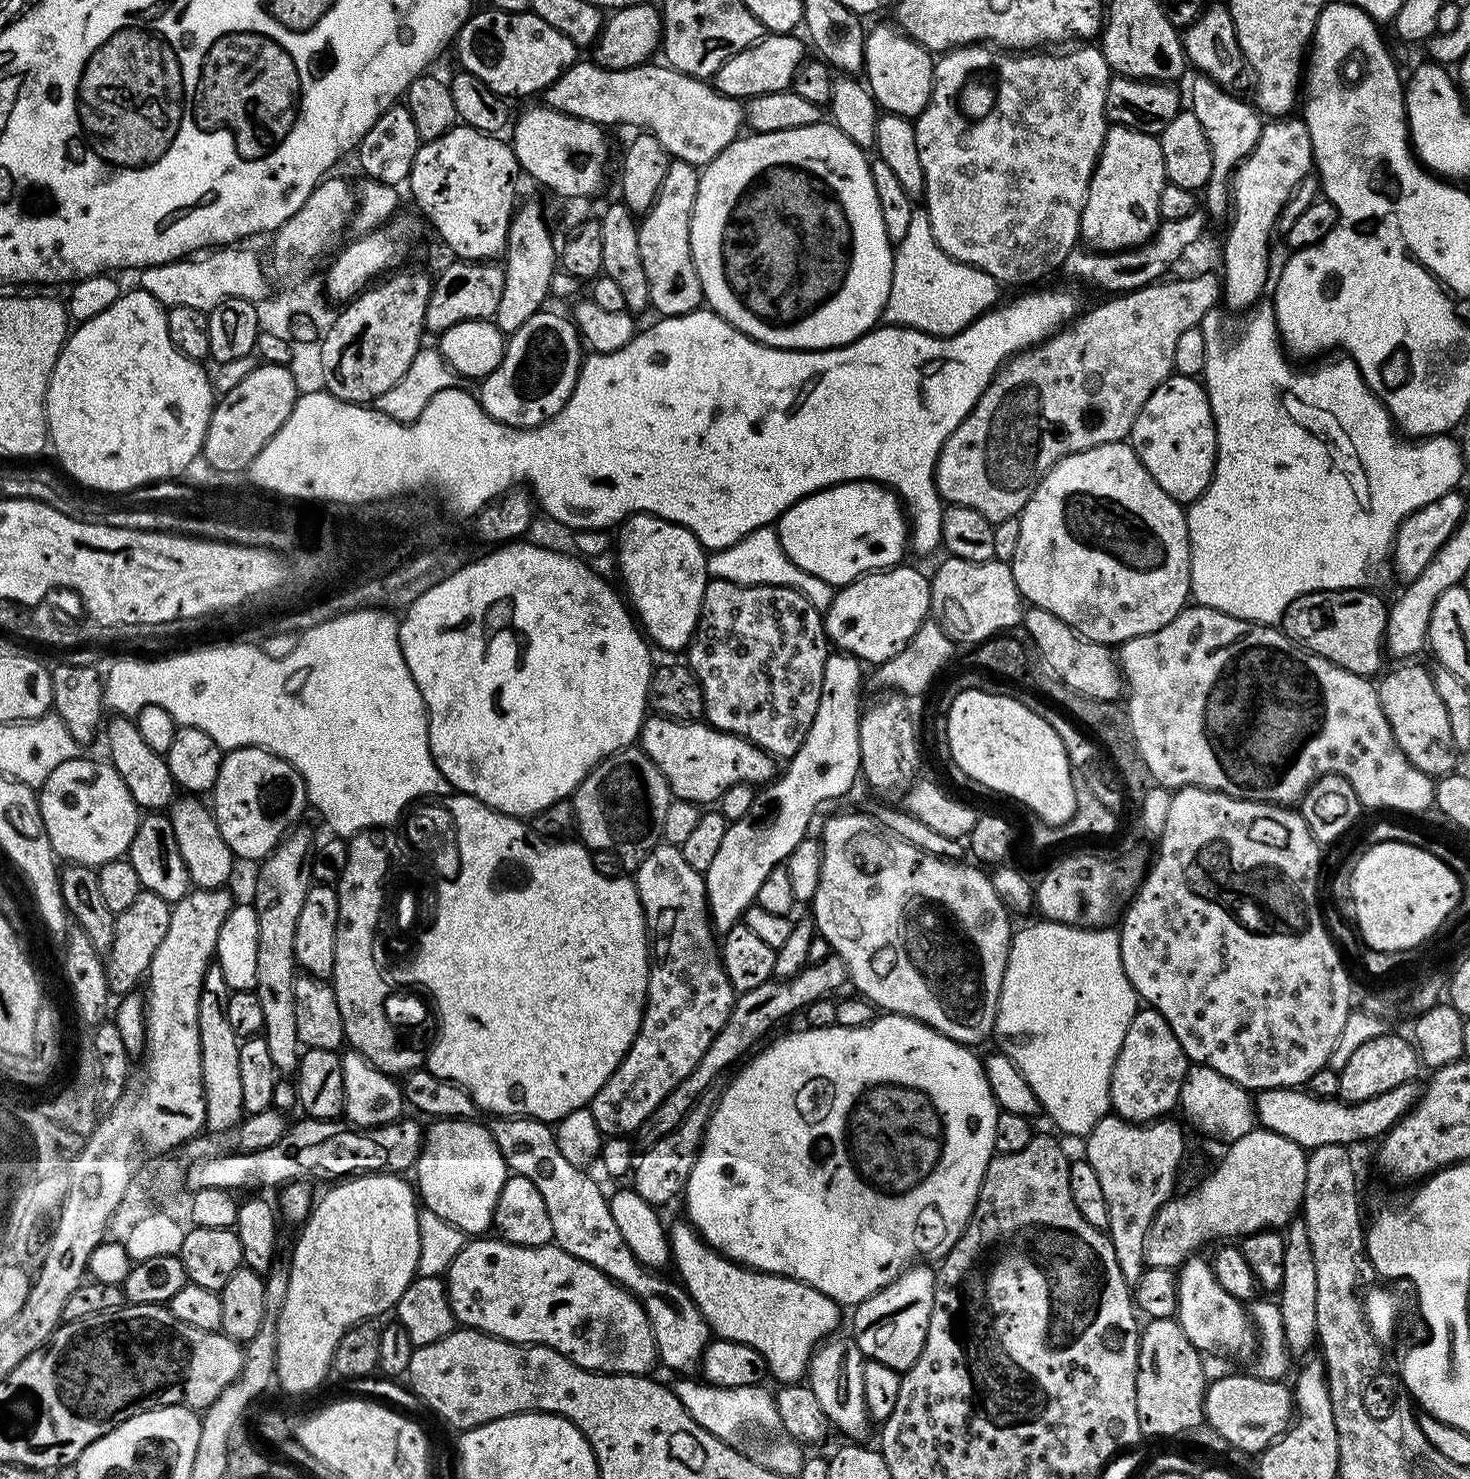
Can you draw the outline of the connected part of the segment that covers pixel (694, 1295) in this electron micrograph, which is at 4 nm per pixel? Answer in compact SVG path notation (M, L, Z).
M687 1222L671 1225L668 1228L668 1241L672 1247L672 1264L680 1275L679 1283L704 1315L709 1329L721 1340L742 1342L758 1350L758 1354L766 1358L771 1379L780 1380L776 1382L781 1385L801 1383L808 1371L808 1364L812 1361L813 1352L839 1329L836 1327L840 1324L841 1305L832 1297L814 1290L800 1280L791 1280L789 1276L775 1276L769 1272L758 1272L755 1268L735 1264L700 1239L700 1233Z

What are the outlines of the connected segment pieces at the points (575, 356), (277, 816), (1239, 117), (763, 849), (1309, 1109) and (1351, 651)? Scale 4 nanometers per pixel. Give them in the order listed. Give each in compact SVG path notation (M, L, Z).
M541 310L526 322L517 332L507 337L504 346L504 357L490 375L485 376L479 385L478 399L480 405L500 424L509 424L512 428L534 428L537 424L543 424L554 414L564 409L564 403L570 398L570 394L576 385L576 379L580 376L582 363L582 337L577 325L571 319L559 316L556 312Z
M233 748L220 761L218 778L210 793L210 807L216 817L222 838L230 846L233 857L259 862L279 846L290 829L300 820L304 808L309 807L308 788L300 771L288 760L276 756L266 748Z
M1197 75L1195 79L1192 84L1190 111L1194 114L1194 118L1198 118L1198 123L1202 126L1202 134L1206 134L1212 159L1212 176L1202 189L1205 204L1203 207L1213 221L1220 219L1223 221L1229 215L1232 203L1230 177L1238 165L1254 150L1265 121L1249 101L1248 105L1246 101L1240 100L1244 98L1226 91L1207 76Z
M839 650L829 651L828 657L826 658L826 674L822 678L822 698L818 698L818 710L814 714L814 722L810 722L810 730L806 734L802 746L787 761L788 769L786 769L785 772L783 769L783 771L781 771L759 795L757 795L754 806L750 806L748 813L742 818L731 821L726 828L726 838L722 838L722 847L718 849L718 854L714 857L714 862L710 862L710 870L704 873L704 885L708 891L708 911L710 913L713 929L715 929L717 933L723 934L729 932L733 926L741 923L746 909L753 907L753 905L757 903L756 895L758 894L758 890L762 890L762 882L766 882L766 878L769 874L776 868L781 867L784 861L788 859L788 856L794 850L794 846L798 846L798 842L802 842L809 835L808 823L811 822L812 815L816 812L816 807L818 807L819 804L826 803L827 800L836 800L839 796L846 795L847 792L855 786L856 776L858 780L858 777L861 775L860 719L862 717L862 707L860 708L860 687L864 684L864 671L866 671L865 665L856 656L850 655L849 652L841 652Z
M1409 1082L1394 1086L1394 1090L1386 1090L1386 1094L1366 1098L1361 1104L1353 1104L1339 1098L1313 1096L1303 1087L1265 1088L1255 1097L1254 1115L1261 1129L1268 1129L1293 1140L1298 1147L1305 1150L1331 1144L1353 1146L1359 1140L1375 1141L1383 1137L1384 1133L1408 1113L1421 1091L1419 1083Z
M1363 587L1359 588L1338 588L1335 592L1307 592L1290 606L1286 606L1284 616L1280 619L1279 627L1285 636L1288 636L1300 648L1305 648L1308 652L1313 652L1316 656L1326 658L1334 662L1342 670L1350 674L1358 674L1369 678L1375 677L1375 672L1379 673L1385 667L1386 649L1384 646L1384 635L1388 625L1389 605L1384 604L1384 600L1376 592L1364 592Z

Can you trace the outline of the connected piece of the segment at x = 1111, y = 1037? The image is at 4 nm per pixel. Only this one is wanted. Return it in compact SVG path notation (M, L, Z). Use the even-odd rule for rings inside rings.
M1039 922L1032 924L1015 933L1012 938L1012 949L1008 951L1008 965L1006 974L1002 978L1002 990L1000 991L1000 1003L994 1009L996 1015L996 1032L1000 1035L1000 1044L1003 1055L1010 1057L1020 1069L1022 1078L1034 1090L1034 1094L1040 1099L1040 1107L1043 1115L1048 1115L1062 1131L1068 1136L1080 1136L1086 1138L1090 1130L1103 1116L1109 1115L1110 1105L1110 1078L1114 1070L1114 1062L1118 1058L1118 1050L1122 1050L1122 1038L1126 1038L1126 1030L1130 1030L1130 1022L1138 1011L1138 997L1130 978L1126 978L1126 970L1122 966L1122 954L1120 953L1120 933L1111 927L1101 926L1095 928L1075 928L1069 924L1054 924L1051 922Z

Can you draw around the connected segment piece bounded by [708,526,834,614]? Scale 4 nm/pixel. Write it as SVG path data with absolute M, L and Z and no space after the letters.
M772 526L754 530L746 534L746 538L734 542L734 546L712 552L708 557L708 575L714 580L729 580L746 586L769 584L796 588L806 594L806 598L810 598L810 602L814 602L814 606L822 614L827 612L834 595L833 585L822 582L822 578L814 578L814 574L806 574L806 570L790 562L790 558L782 550L776 529Z

